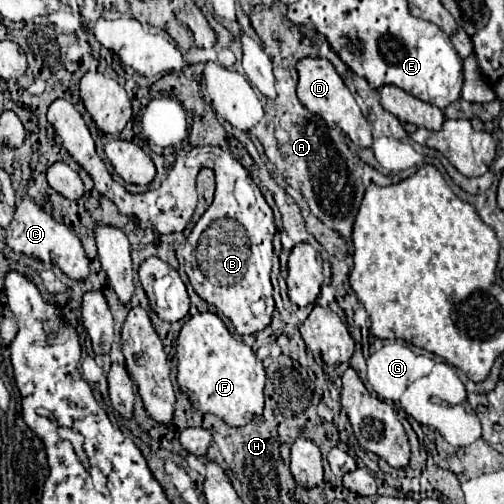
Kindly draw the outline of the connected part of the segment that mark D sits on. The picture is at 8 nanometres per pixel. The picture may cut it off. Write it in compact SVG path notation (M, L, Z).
M304 57L296 63L298 69L298 99L300 103L320 115L328 127L336 127L342 129L356 147L370 147L372 145L372 129L368 125L368 121L364 119L356 99L352 97L352 93L348 91L348 87L344 85L342 77L336 73L336 69L332 67L332 63L328 59L320 59L320 57Z

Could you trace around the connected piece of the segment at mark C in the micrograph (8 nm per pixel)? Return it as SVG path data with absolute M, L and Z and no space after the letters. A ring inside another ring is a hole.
M24 197L18 203L14 221L6 227L6 245L14 253L22 253L26 257L34 257L34 259L38 259L42 263L58 265L64 271L64 275L68 275L70 279L76 279L76 281L86 281L88 279L90 261L88 261L88 257L86 257L86 253L82 249L82 243L76 237L76 233L72 229L68 229L66 225L54 221L40 207L36 207L30 197Z

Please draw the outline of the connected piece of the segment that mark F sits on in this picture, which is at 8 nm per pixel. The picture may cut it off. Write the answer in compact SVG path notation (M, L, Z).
M198 313L182 325L176 357L178 385L198 411L212 413L230 427L242 427L262 415L266 383L264 367L244 341L236 341L230 335L216 313Z

